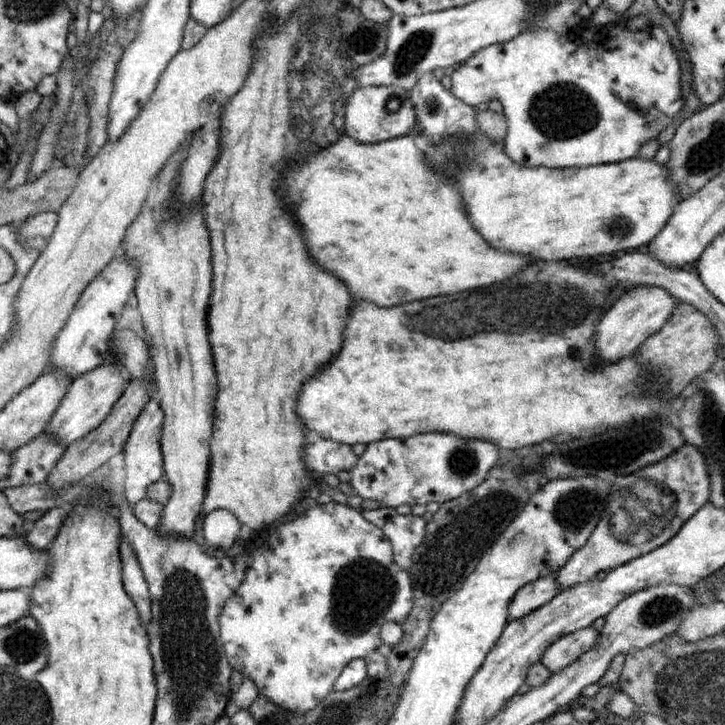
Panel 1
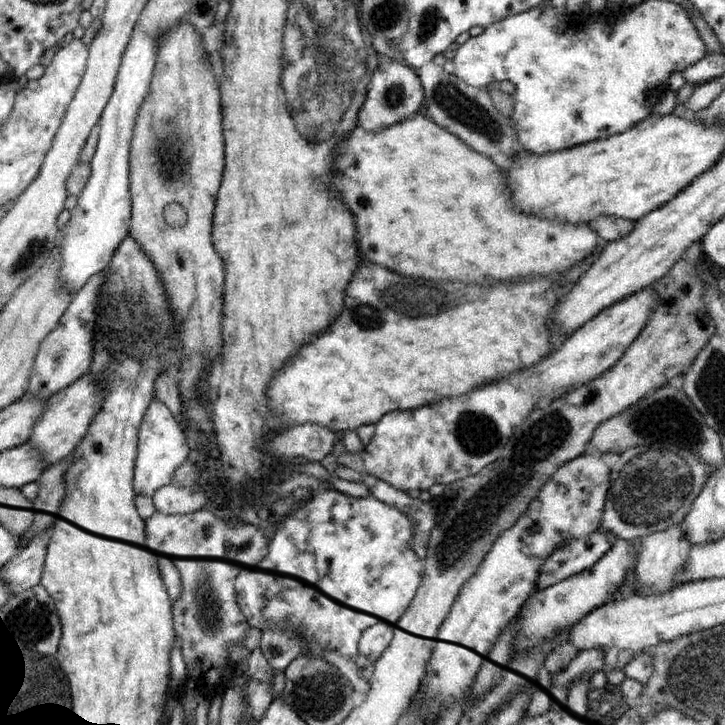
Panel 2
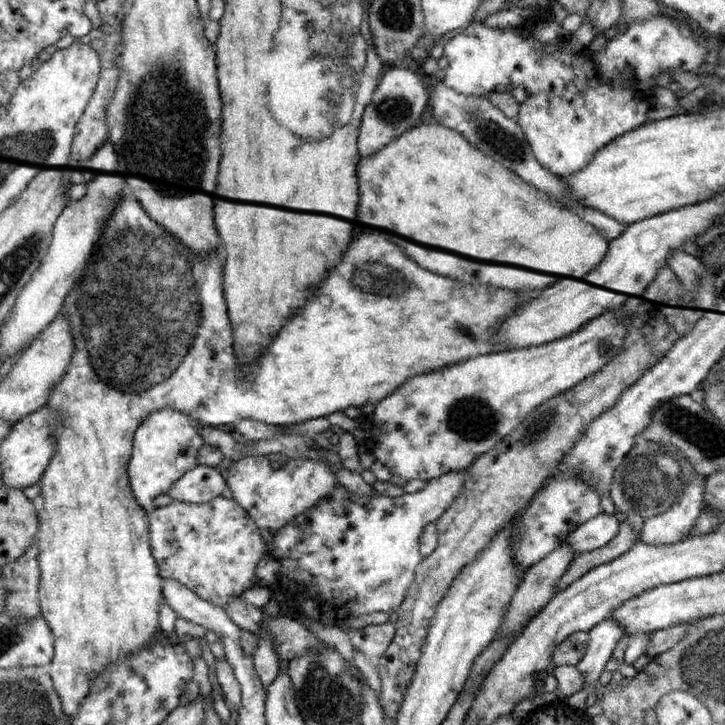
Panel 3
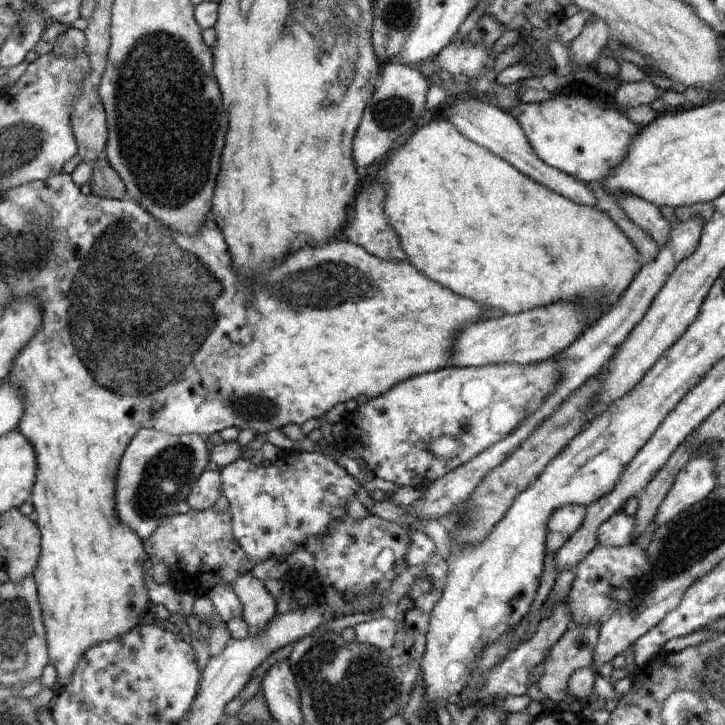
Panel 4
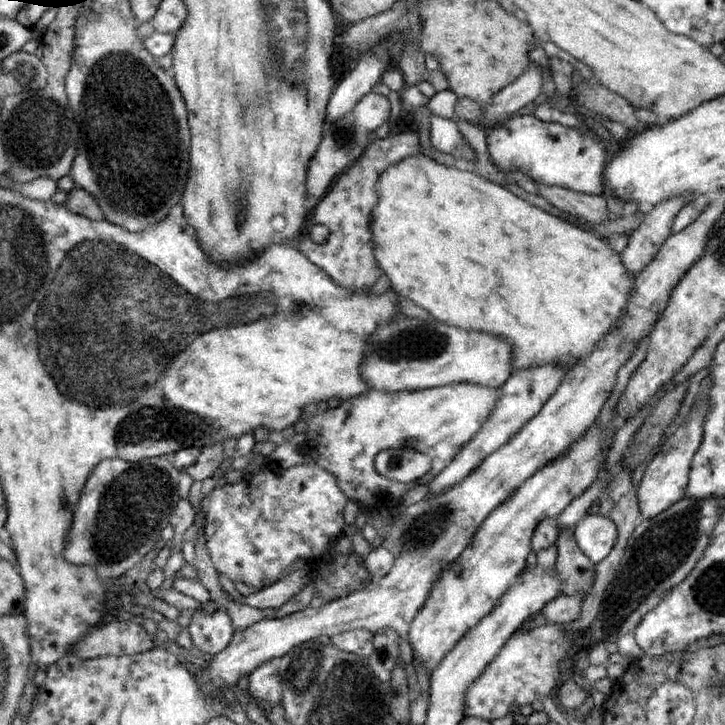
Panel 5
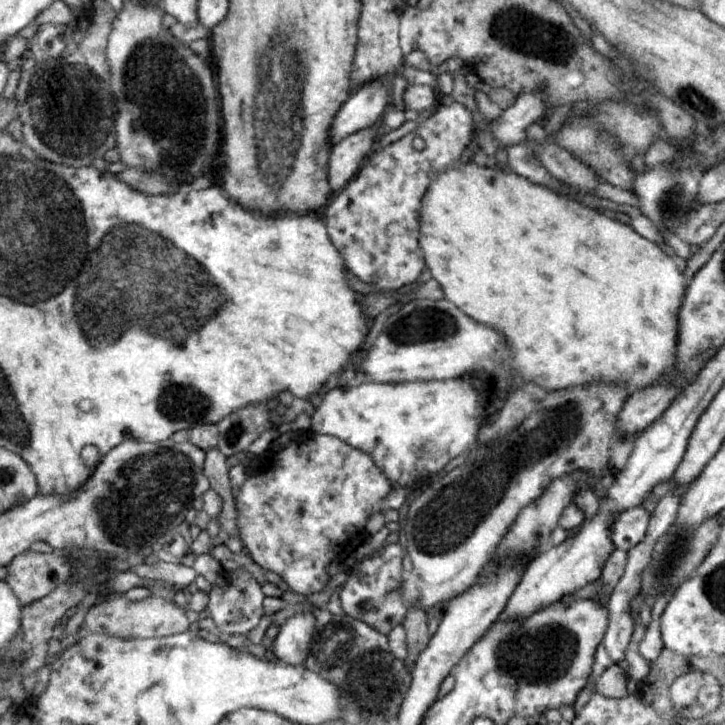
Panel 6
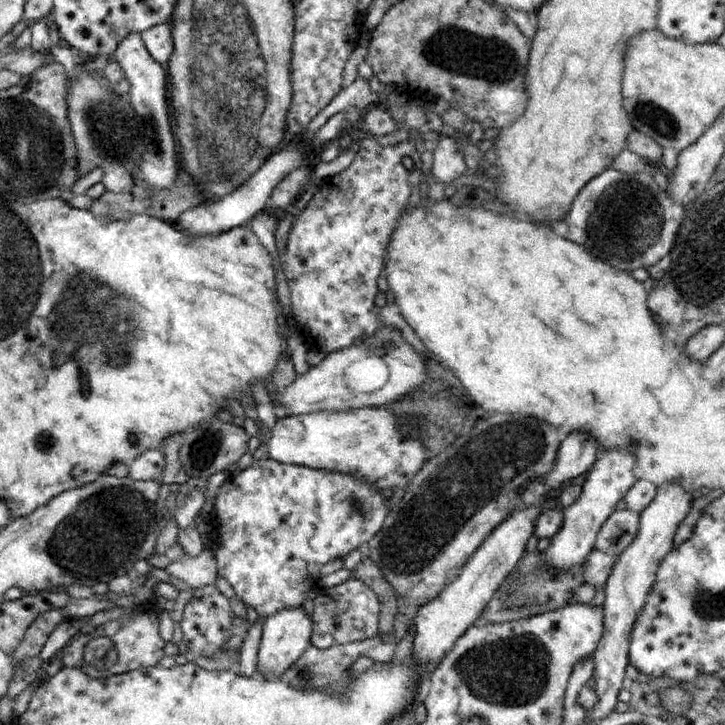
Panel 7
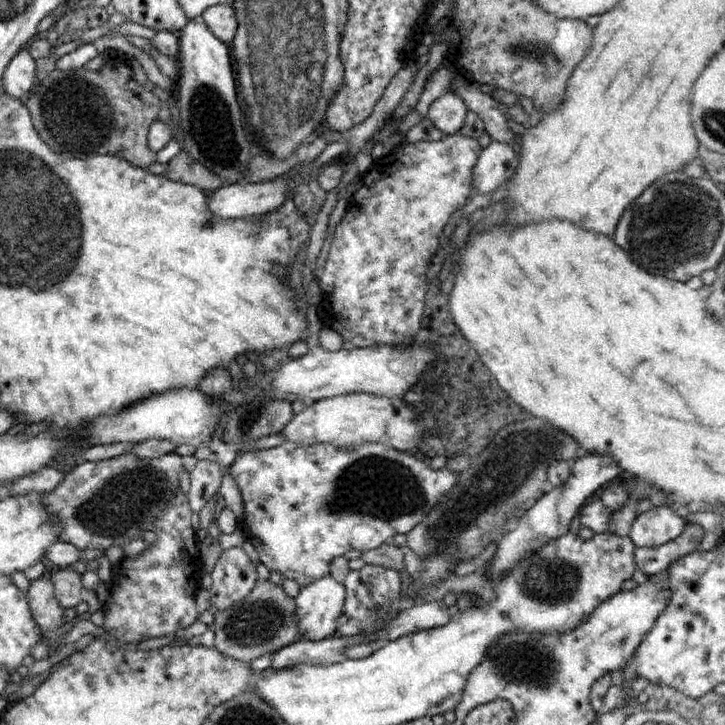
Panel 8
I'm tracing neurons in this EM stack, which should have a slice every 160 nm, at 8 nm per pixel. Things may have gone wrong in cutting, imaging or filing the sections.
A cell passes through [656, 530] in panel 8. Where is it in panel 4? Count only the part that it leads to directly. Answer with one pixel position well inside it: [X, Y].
[617, 531]

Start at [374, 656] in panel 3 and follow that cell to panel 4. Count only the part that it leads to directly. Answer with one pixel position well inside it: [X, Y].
[381, 633]

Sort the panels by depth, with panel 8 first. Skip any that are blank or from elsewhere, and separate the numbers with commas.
8, 7, 6, 5, 4, 3, 2, 1

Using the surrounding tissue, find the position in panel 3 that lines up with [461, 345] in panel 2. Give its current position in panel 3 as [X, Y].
[465, 330]

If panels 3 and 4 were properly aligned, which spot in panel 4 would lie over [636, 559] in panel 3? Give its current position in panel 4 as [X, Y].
[635, 564]

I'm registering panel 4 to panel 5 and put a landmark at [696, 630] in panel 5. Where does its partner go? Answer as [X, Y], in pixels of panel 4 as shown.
[719, 623]

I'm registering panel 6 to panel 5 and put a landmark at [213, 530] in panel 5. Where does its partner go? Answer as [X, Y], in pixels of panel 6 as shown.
[239, 511]

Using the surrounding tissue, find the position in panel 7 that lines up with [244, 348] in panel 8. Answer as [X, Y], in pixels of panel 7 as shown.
[199, 372]

